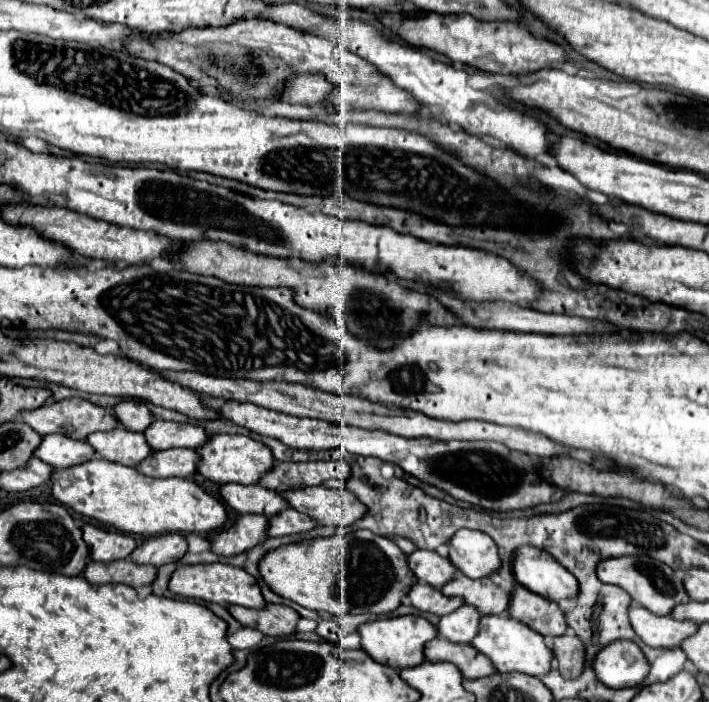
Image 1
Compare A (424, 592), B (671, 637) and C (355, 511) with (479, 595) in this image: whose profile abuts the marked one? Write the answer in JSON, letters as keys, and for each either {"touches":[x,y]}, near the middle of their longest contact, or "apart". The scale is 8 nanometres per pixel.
{"A":{"touches":[451,595]},"B":"apart","C":"apart"}

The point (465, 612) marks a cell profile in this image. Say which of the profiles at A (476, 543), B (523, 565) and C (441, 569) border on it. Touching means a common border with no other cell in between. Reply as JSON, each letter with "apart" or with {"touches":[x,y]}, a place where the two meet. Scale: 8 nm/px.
{"A":"apart","B":"apart","C":"apart"}

